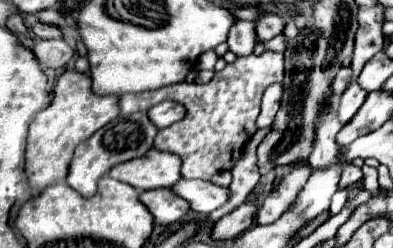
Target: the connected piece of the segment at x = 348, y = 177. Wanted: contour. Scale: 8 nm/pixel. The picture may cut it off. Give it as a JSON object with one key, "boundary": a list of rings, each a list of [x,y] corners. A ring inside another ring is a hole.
{"boundary":[[[347,162],[347,164],[345,164],[345,170],[343,170],[343,174],[341,174],[341,182],[349,186],[349,184],[357,182],[359,178],[361,178],[361,168],[357,168],[355,164]]]}

